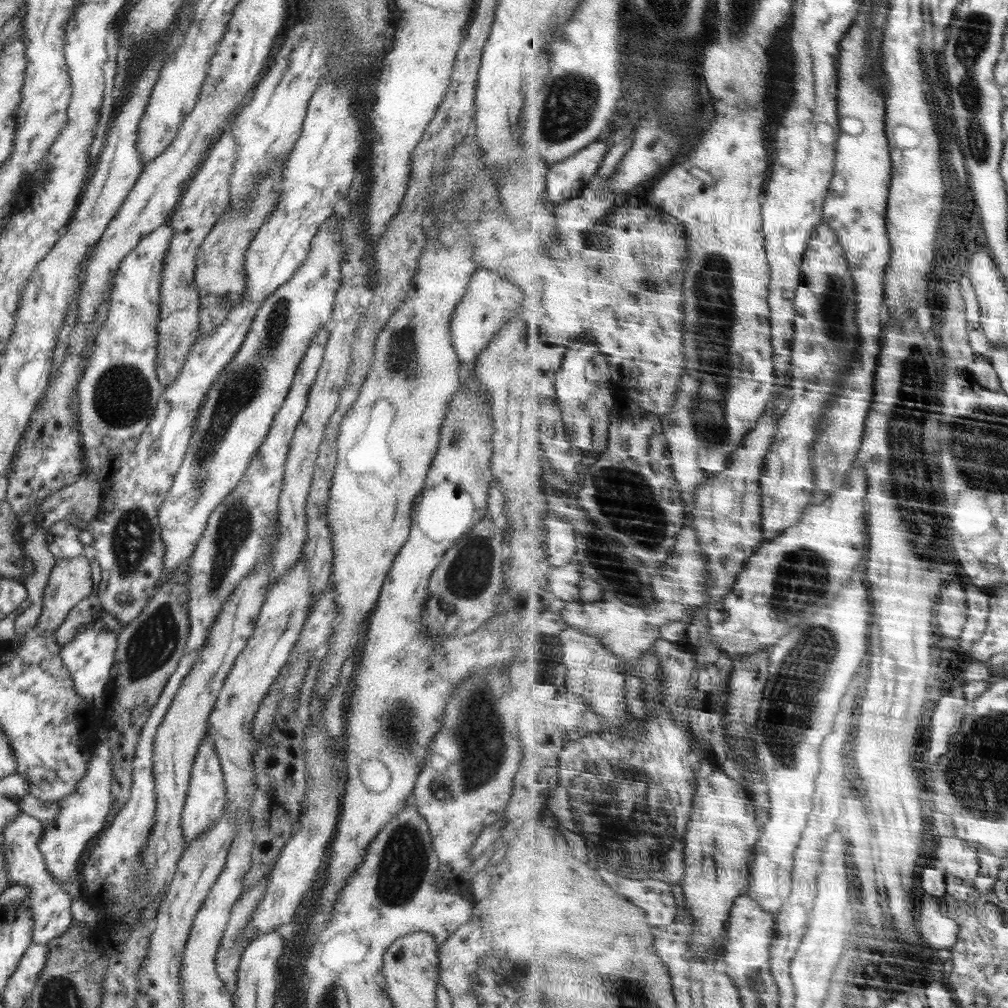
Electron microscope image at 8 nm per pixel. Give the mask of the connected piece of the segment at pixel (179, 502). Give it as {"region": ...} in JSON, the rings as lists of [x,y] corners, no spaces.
{"region":[[[328,218],[318,230],[316,236],[312,238],[308,256],[302,266],[294,272],[294,276],[286,284],[278,287],[278,290],[274,291],[274,294],[266,298],[264,303],[258,307],[258,311],[252,319],[252,326],[236,355],[220,371],[218,380],[214,381],[214,385],[206,393],[206,399],[198,411],[195,428],[182,464],[158,511],[158,522],[160,522],[165,552],[162,575],[155,586],[154,593],[161,585],[175,576],[177,568],[191,559],[198,540],[202,538],[202,532],[206,530],[211,512],[240,484],[246,468],[250,466],[250,460],[256,456],[258,448],[264,444],[264,440],[272,428],[274,416],[289,393],[298,365],[302,361],[308,345],[312,343],[314,333],[331,322],[336,291],[341,284],[342,244],[340,244],[340,234],[338,234],[338,218]]]}

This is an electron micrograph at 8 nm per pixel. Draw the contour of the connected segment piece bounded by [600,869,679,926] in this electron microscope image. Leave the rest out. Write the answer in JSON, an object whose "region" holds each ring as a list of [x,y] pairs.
{"region":[[[602,869],[600,872],[614,890],[646,910],[648,914],[646,920],[650,926],[670,925],[678,919],[679,894],[671,882],[656,878],[646,878],[646,880],[626,878]]]}

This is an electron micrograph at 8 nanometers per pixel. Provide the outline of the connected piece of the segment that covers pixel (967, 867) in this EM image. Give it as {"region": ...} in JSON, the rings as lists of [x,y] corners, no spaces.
{"region":[[[944,836],[936,854],[937,863],[946,868],[948,875],[958,876],[969,882],[981,875],[982,861],[979,850],[972,848],[962,838]]]}

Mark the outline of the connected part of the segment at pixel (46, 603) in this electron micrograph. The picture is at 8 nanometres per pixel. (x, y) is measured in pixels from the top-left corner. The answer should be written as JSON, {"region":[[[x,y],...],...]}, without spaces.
{"region":[[[77,557],[70,564],[56,564],[43,591],[43,610],[36,626],[48,633],[60,627],[74,606],[92,593],[93,586],[91,567],[86,558]]]}

